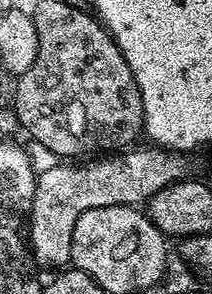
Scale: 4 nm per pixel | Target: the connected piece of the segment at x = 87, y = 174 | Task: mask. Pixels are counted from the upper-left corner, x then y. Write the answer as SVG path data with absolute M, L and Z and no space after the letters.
M128 148L75 164L56 164L60 166L48 166L39 171L32 212L26 219L30 254L39 265L40 262L55 268L65 265L66 248L72 243L74 224L78 224L82 212L90 212L90 208L147 203L159 190L185 177L184 162L180 159L183 157L179 153L163 148L136 149Z

